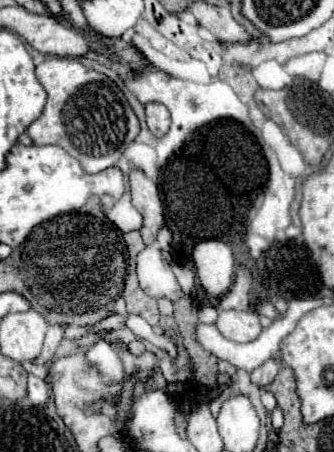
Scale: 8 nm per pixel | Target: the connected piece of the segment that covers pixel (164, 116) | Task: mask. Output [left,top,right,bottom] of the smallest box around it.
[145,102,171,138]

